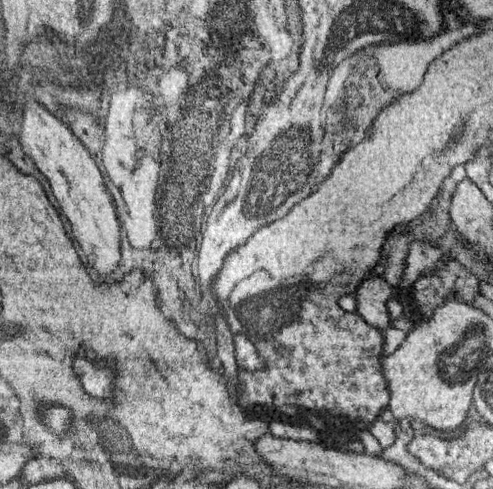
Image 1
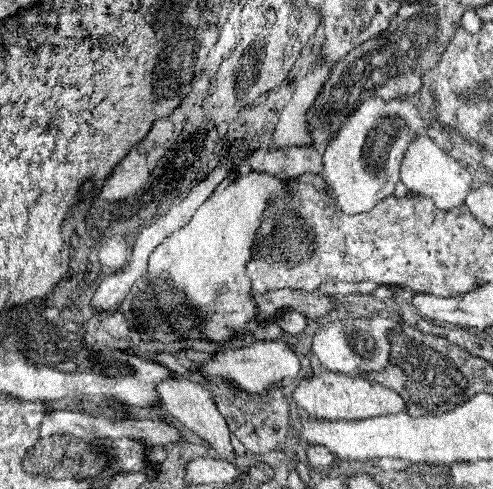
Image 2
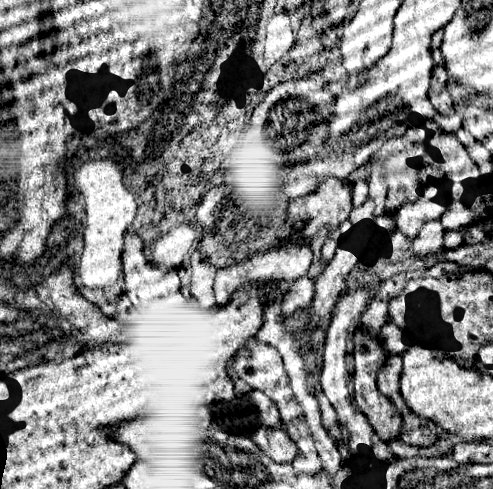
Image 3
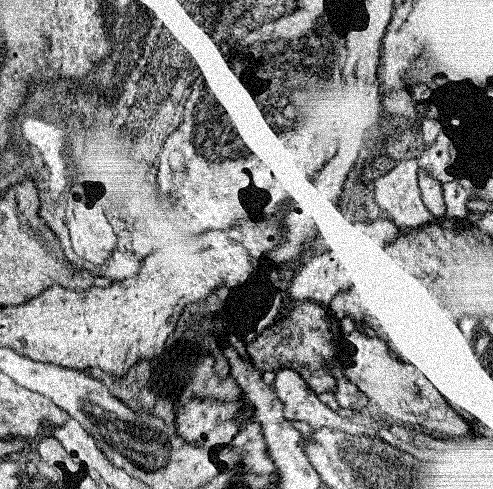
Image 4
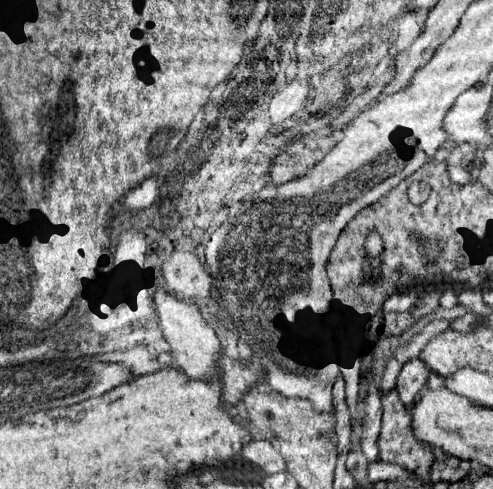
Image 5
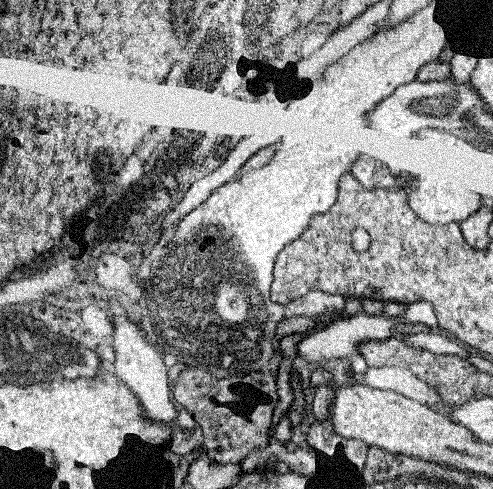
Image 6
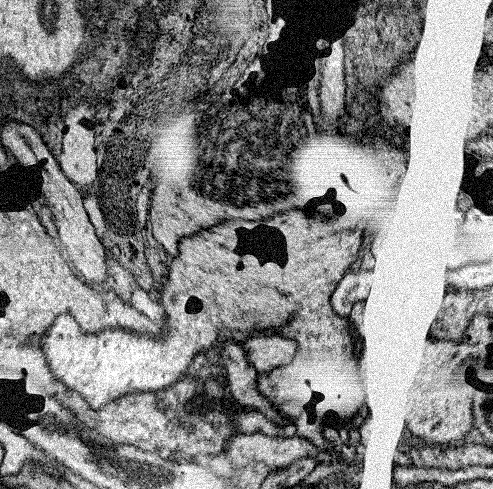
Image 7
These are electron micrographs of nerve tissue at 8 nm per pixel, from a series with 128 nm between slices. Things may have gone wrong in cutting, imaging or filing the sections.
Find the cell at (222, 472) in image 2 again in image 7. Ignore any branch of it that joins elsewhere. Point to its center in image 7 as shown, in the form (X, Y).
(279, 453)

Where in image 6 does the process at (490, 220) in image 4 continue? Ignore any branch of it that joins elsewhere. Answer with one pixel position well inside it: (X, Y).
(422, 312)

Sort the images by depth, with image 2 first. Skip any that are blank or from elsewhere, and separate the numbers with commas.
2, 6, 5, 3, 4, 7, 1

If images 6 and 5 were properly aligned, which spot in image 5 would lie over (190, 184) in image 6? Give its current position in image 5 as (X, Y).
(239, 173)

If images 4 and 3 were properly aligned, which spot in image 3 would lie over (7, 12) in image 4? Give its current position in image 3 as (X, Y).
(30, 55)

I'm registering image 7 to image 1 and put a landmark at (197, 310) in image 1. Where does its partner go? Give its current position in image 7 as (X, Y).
(177, 300)

